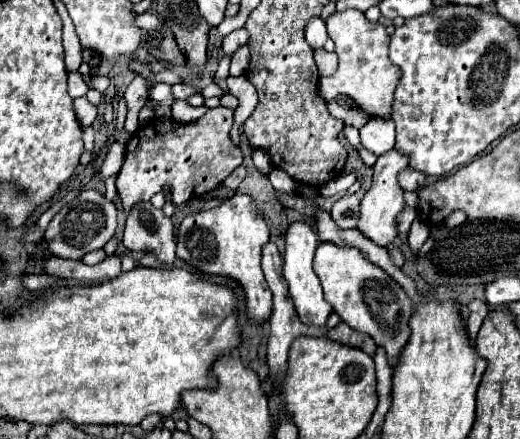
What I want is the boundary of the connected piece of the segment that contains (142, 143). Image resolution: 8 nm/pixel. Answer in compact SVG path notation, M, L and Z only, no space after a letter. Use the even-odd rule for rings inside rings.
M215 107L215 109L209 109L201 119L191 121L191 123L177 123L173 119L157 119L155 117L151 121L147 121L145 125L139 125L139 129L127 141L125 163L117 175L117 191L119 191L123 207L129 209L135 203L149 201L157 193L165 193L179 207L179 205L187 203L193 195L201 197L201 195L217 189L225 181L225 177L235 167L239 167L243 161L239 147L235 147L231 143L233 115L235 115L235 111L229 107Z

